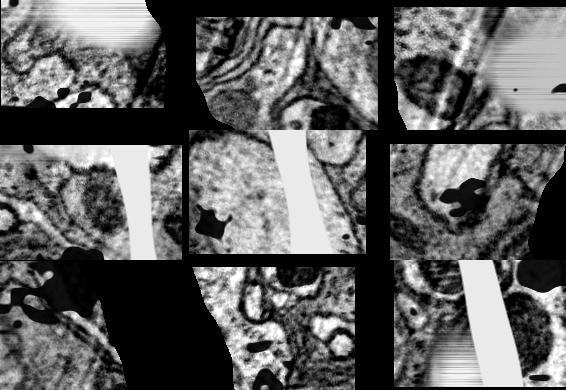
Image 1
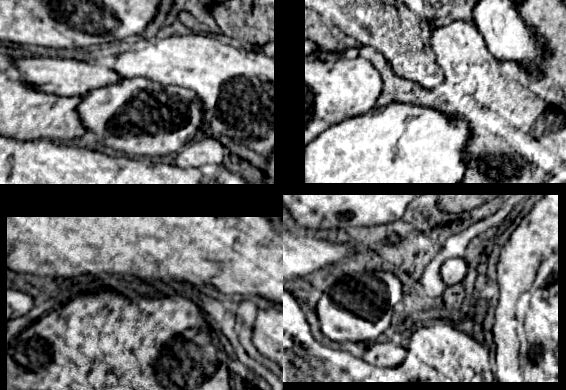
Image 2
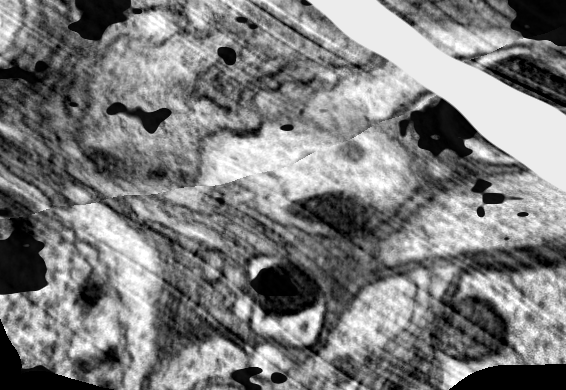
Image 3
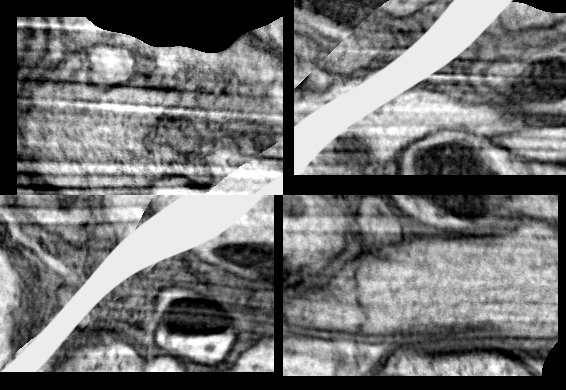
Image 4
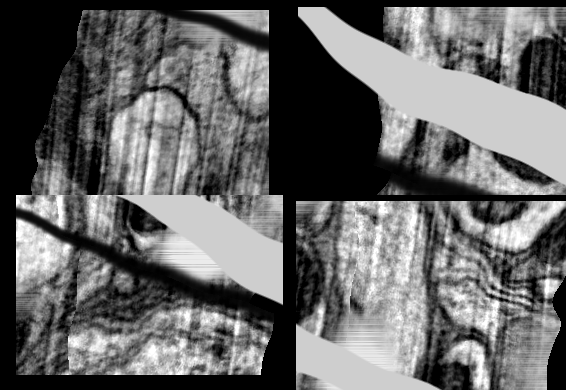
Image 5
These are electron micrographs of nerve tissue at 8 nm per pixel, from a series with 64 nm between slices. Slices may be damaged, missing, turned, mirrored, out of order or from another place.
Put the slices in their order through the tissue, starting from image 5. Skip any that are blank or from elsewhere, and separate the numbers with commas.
5, 1, 2, 4, 3

